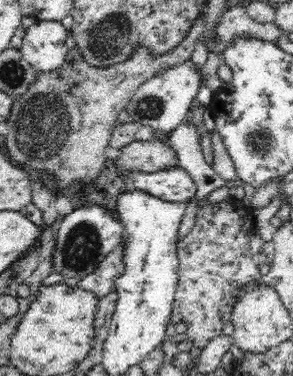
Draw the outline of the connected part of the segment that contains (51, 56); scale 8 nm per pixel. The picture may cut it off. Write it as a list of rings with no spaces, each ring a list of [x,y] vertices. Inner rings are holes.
[[[36,21],[34,25],[26,28],[20,52],[23,58],[34,66],[38,72],[51,72],[63,66],[69,48],[67,47],[67,28],[61,22]]]

